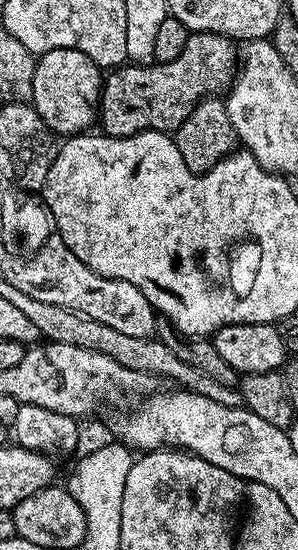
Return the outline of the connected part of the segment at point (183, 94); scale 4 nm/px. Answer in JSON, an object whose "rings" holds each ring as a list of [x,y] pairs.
{"rings":[[[189,32],[182,55],[170,63],[128,63],[109,72],[112,74],[103,78],[100,98],[103,132],[110,137],[129,137],[148,129],[166,134],[179,129],[202,101],[229,92],[238,73],[235,47],[233,38],[220,33]]]}

